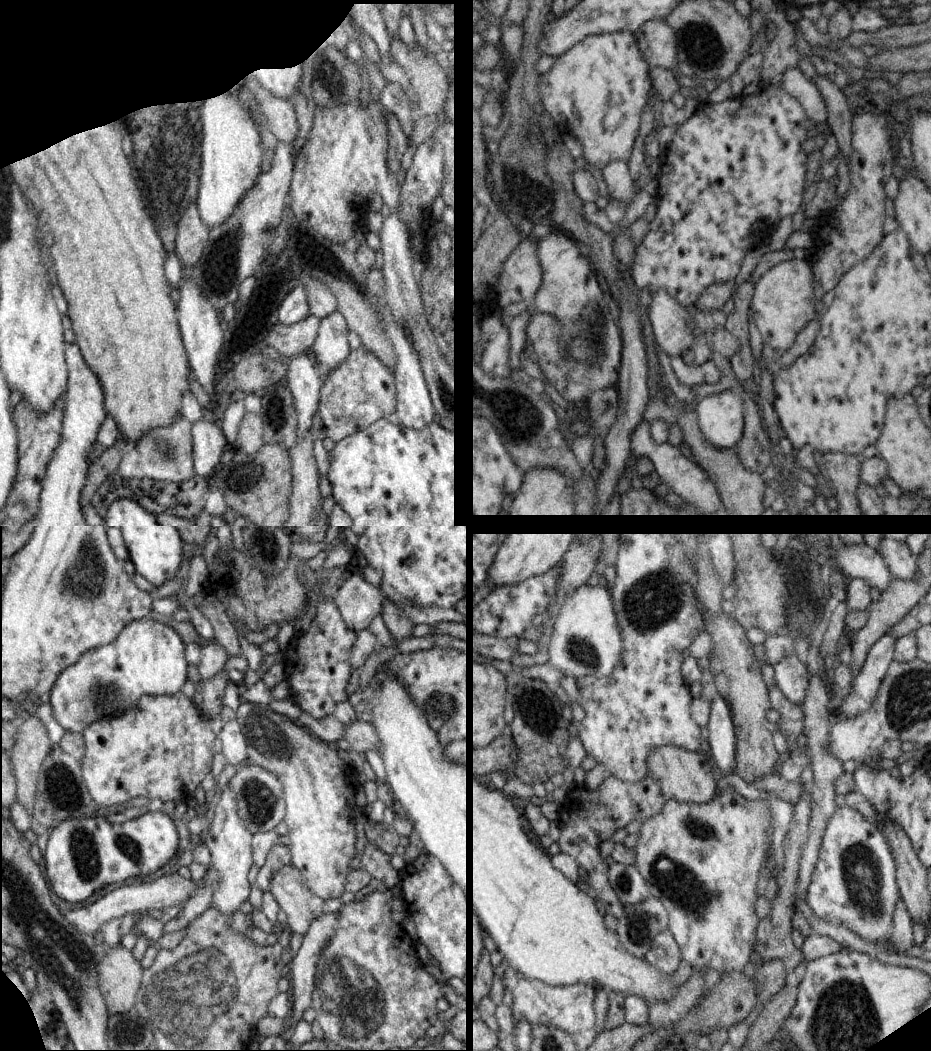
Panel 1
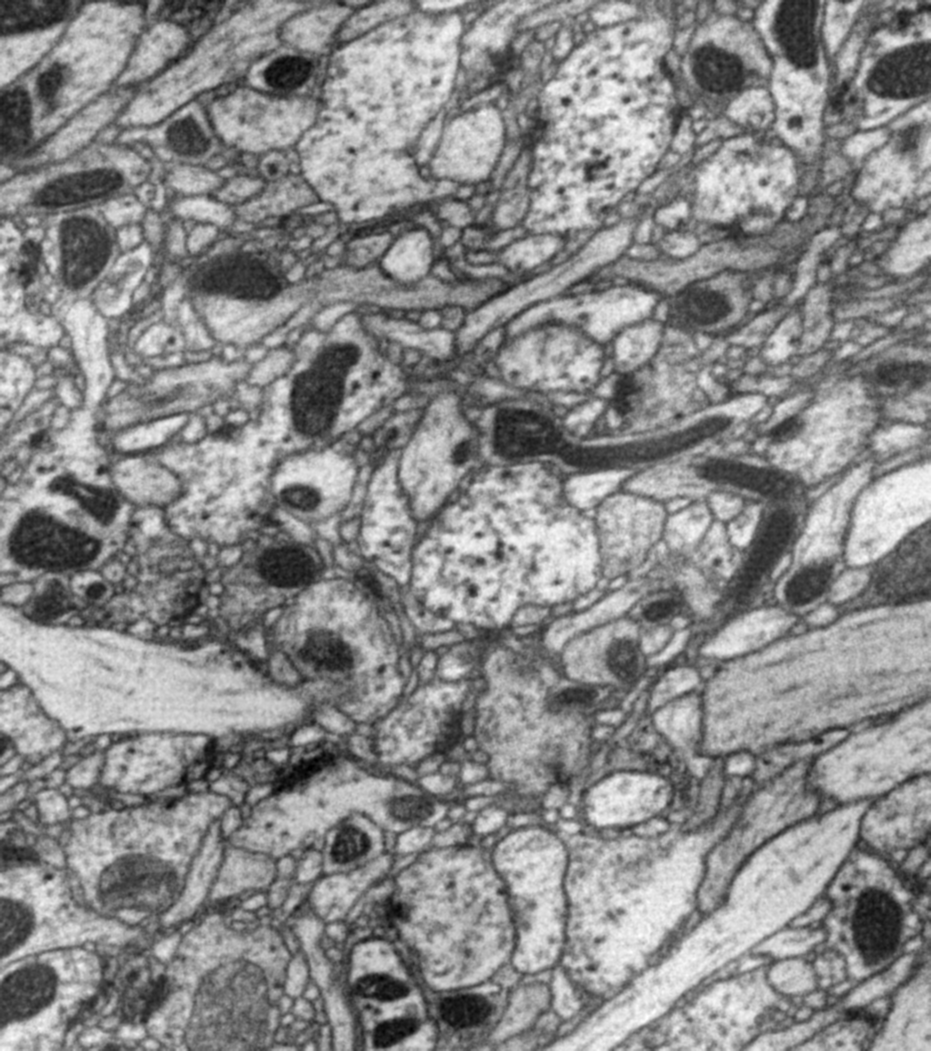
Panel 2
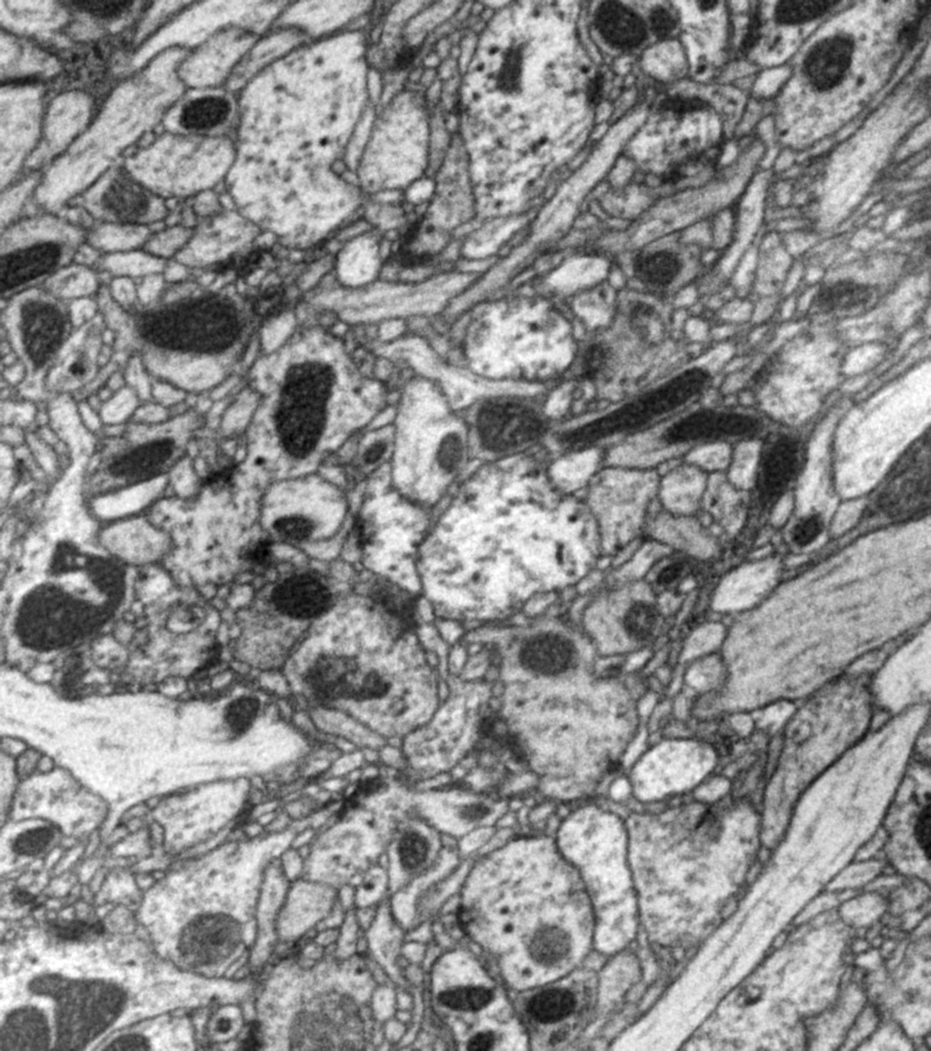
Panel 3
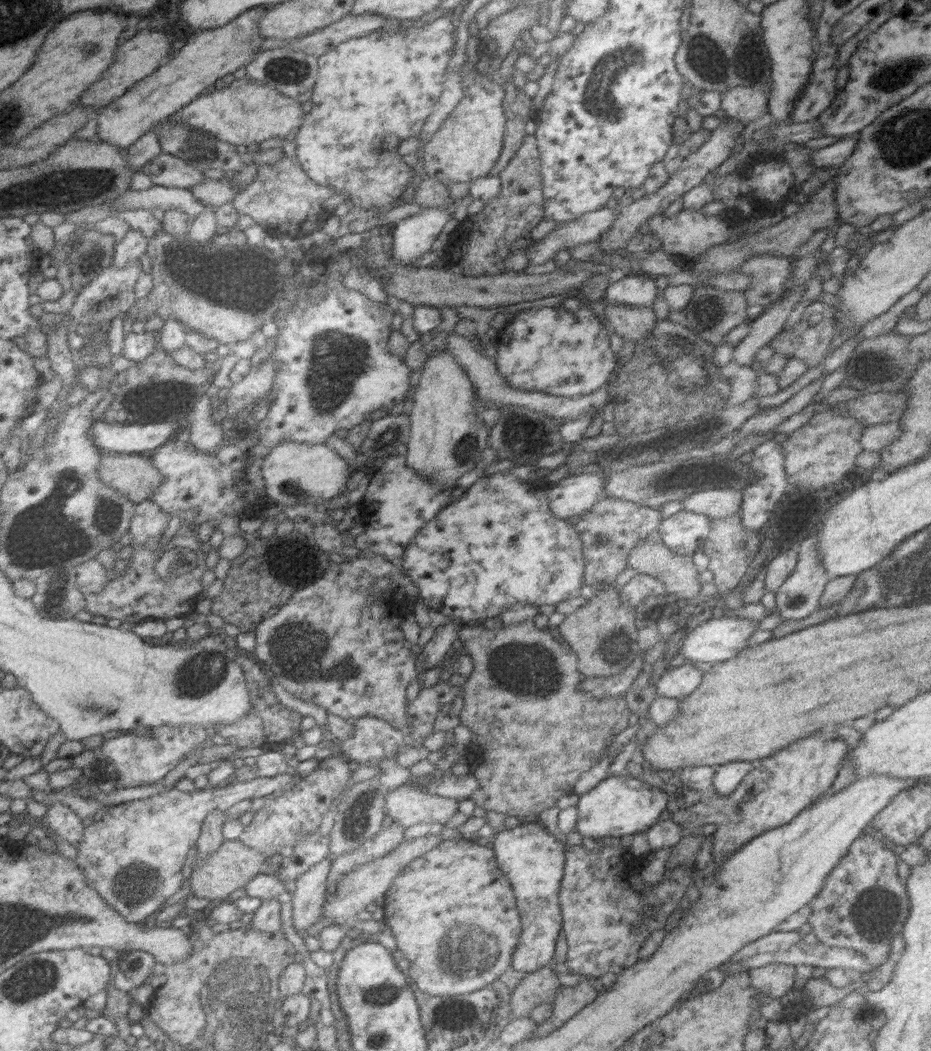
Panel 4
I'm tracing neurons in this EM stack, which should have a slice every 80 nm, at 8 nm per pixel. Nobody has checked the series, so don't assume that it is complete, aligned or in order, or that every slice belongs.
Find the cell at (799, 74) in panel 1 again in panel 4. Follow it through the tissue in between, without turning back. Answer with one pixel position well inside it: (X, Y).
(588, 7)

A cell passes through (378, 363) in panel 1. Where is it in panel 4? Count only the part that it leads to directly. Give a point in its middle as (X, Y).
(609, 533)

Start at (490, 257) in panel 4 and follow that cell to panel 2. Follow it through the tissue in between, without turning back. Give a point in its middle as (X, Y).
(510, 211)

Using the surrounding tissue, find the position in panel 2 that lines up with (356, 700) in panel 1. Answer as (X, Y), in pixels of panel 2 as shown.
(380, 715)

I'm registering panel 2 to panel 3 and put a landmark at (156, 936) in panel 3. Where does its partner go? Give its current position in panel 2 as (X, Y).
(84, 870)

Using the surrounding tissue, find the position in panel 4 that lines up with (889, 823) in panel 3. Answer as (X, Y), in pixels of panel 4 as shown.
(825, 897)

